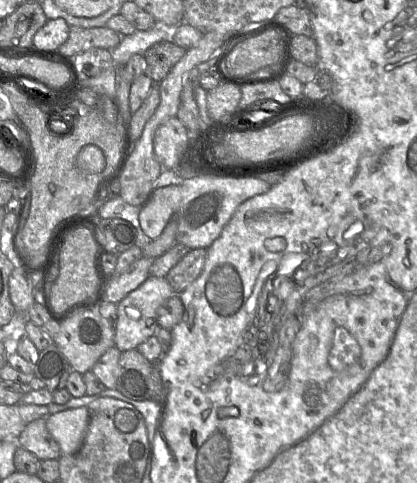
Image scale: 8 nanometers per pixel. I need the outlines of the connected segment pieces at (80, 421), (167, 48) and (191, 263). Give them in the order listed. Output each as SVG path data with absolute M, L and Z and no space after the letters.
M86 406L65 410L46 418L46 428L60 448L61 455L75 454L82 446L89 423Z
M160 41L150 46L143 54L145 74L159 83L185 55L187 49L171 41Z
M191 249L165 276L176 293L193 283L203 271L207 249Z

